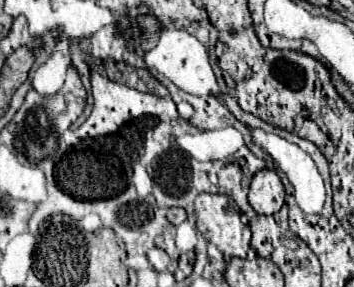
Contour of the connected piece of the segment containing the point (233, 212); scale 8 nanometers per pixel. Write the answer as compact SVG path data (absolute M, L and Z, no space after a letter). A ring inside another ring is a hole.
M199 193L195 199L195 217L197 217L197 229L201 231L201 235L207 241L215 243L217 249L225 257L247 257L251 231L247 225L241 223L241 211L229 195L225 195L225 193Z

